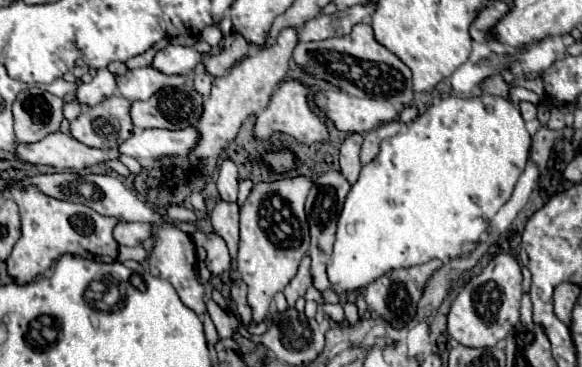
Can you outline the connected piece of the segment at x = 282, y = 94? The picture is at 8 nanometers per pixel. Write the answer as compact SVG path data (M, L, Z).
M286 81L282 83L276 93L272 95L268 107L258 115L258 121L256 121L256 137L260 139L268 139L274 131L282 131L282 133L288 133L292 137L296 137L298 141L302 143L314 143L314 141L324 141L328 139L328 129L326 125L318 119L316 113L312 113L312 109L308 107L308 101L306 101L306 95L308 95L308 89L298 83L298 81Z

